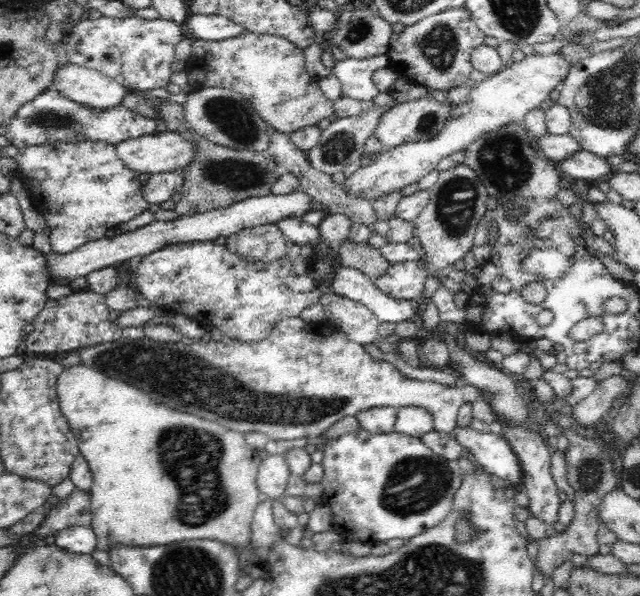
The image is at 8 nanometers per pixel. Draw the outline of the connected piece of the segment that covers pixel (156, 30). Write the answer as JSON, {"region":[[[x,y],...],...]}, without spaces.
{"region":[[[104,17],[82,20],[71,27],[67,52],[69,62],[86,67],[108,79],[114,79],[128,90],[154,90],[164,88],[173,73],[170,65],[174,59],[176,45],[187,36],[185,29],[174,22]]]}

